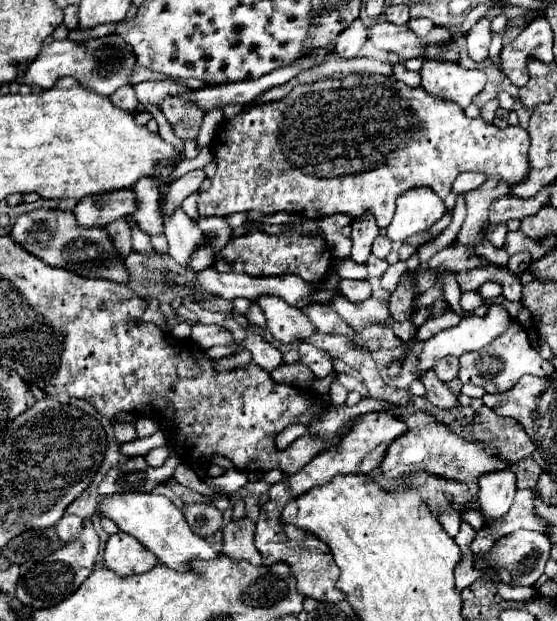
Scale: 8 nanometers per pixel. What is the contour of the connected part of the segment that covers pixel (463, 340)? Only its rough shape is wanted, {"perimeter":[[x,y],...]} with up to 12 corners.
{"perimeter":[[490,305],[430,337],[418,365],[422,379],[440,359],[480,351],[508,329],[510,315]]}

